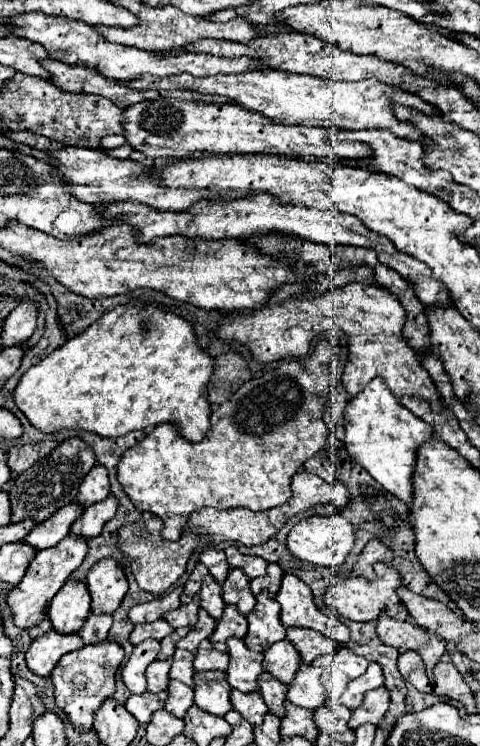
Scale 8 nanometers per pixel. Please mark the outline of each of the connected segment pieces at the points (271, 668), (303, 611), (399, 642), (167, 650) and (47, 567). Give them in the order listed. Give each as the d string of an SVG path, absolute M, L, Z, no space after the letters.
M281 639L281 641L273 643L265 651L263 669L267 673L271 673L275 679L279 679L283 685L289 685L293 681L299 667L301 667L299 653L291 645L291 641L287 641L287 639Z
M283 575L275 599L281 605L281 623L285 629L309 627L331 637L339 645L349 641L349 627L339 619L329 619L323 615L313 603L311 589L299 577Z
M381 613L381 617L377 619L377 635L389 647L395 647L401 651L417 651L425 663L425 671L429 677L431 677L435 663L445 653L443 639L431 637L429 633L425 633L411 621L399 623L391 619L387 613Z
M181 627L181 629L175 629L169 637L165 637L165 639L161 641L161 651L159 651L157 659L169 659L169 657L173 657L173 653L175 653L175 643L177 643L181 637L185 637L189 631L191 631L191 627Z
M67 535L59 545L55 545L53 549L45 549L39 551L35 555L35 559L31 561L31 565L27 567L25 577L21 579L19 585L15 585L9 595L7 595L7 605L11 609L13 615L13 623L21 629L31 629L35 625L39 625L45 617L47 617L47 607L51 603L51 599L57 595L57 591L65 585L65 581L71 577L71 573L83 563L87 553L87 543L77 539L75 535Z

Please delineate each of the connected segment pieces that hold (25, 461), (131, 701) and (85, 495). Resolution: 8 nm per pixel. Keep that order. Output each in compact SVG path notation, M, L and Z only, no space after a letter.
M43 441L39 445L23 445L23 447L13 447L9 453L7 453L7 465L9 465L9 471L13 473L11 479L17 479L17 475L21 475L23 471L27 471L37 459L41 457L47 457L53 447L57 443L55 441Z
M161 691L161 693L141 693L141 695L131 695L127 701L125 701L125 709L139 721L139 723L149 723L151 721L151 715L159 709L163 709L165 705L165 699L167 699L167 693Z
M95 465L95 467L87 473L87 477L83 479L81 489L79 489L75 501L77 501L79 505L89 507L89 505L93 505L93 503L99 503L99 501L107 499L109 493L111 493L111 491L109 491L107 469L101 467L101 465Z

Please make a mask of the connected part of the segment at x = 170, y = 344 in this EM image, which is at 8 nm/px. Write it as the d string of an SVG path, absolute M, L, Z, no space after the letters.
M133 301L129 305L119 305L105 313L105 317L99 317L81 335L65 341L65 345L33 365L13 391L15 405L33 427L47 435L61 429L81 429L99 437L121 437L129 431L173 423L183 439L199 443L211 427L207 383L213 373L213 357L197 347L193 335L191 323L153 303L143 305L141 301Z

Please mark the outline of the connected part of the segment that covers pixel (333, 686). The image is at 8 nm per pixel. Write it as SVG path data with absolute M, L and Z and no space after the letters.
M341 647L341 649L337 649L337 653L318 657L308 665L321 667L325 671L327 699L324 705L331 709L331 707L341 705L339 699L341 699L343 691L347 689L349 681L353 681L355 677L361 677L361 673L365 673L369 661L365 661L359 655L353 655L347 647Z

